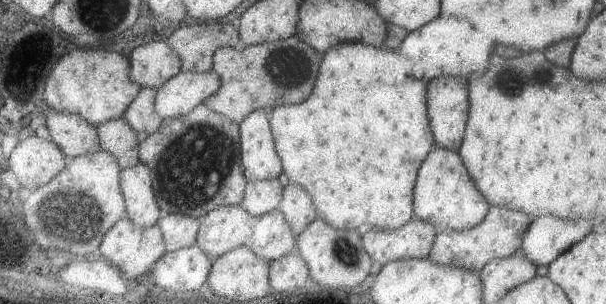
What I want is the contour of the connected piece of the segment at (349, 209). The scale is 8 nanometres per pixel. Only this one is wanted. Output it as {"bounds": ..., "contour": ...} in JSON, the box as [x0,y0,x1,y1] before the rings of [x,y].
{"bounds":[270,36,435,230],"contour":[[[406,36],[398,49],[347,42],[323,55],[320,79],[312,97],[300,105],[282,105],[270,112],[284,174],[310,193],[320,217],[332,227],[356,230],[368,223],[395,230],[414,217],[418,168],[435,147],[427,116],[428,49],[408,49]]]}

